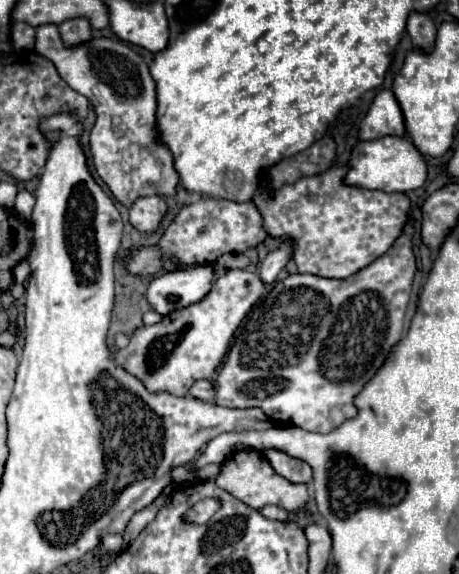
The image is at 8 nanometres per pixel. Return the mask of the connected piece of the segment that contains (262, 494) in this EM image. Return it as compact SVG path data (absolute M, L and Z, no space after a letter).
M241 451L241 453L235 453L231 459L227 459L215 483L221 489L233 493L239 501L245 501L253 509L261 509L265 505L277 505L289 513L297 513L297 511L303 511L309 501L307 485L289 485L285 477L273 471L269 461L261 453L253 453L253 451Z

